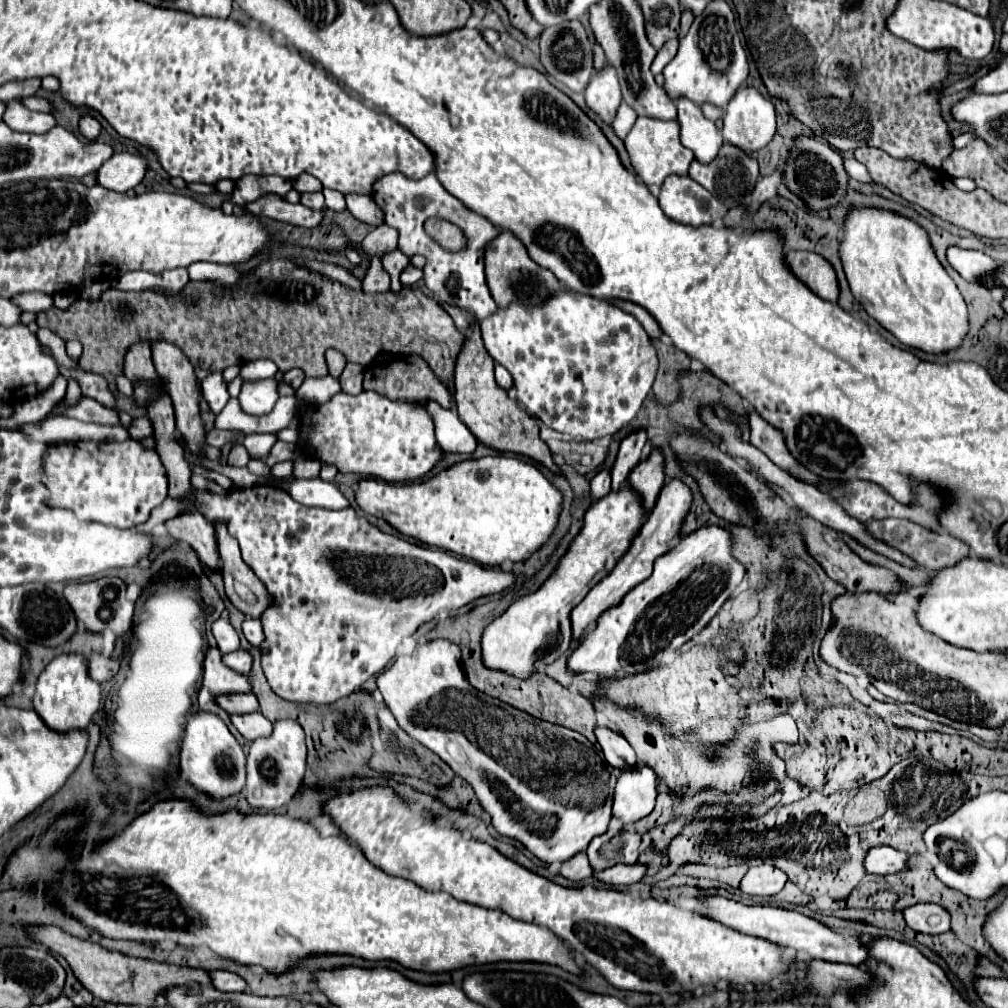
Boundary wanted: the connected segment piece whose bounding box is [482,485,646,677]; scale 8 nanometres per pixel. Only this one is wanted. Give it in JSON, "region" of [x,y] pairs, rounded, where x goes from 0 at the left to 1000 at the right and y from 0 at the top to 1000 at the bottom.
{"region":[[[619,481],[601,493],[589,497],[579,511],[575,529],[565,539],[563,547],[556,553],[548,570],[538,582],[526,590],[512,594],[496,612],[492,612],[478,630],[480,658],[488,664],[498,664],[508,670],[524,672],[552,656],[567,636],[565,606],[581,592],[581,588],[607,566],[611,557],[623,545],[629,531],[641,517],[641,507],[635,493]]]}

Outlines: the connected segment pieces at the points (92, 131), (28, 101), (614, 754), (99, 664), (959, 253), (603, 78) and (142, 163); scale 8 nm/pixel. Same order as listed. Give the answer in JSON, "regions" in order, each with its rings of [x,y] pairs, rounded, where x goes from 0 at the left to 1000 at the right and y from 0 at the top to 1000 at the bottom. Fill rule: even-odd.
{"regions":[[[[83,114],[83,116],[79,116],[79,132],[85,138],[95,138],[99,132],[99,122],[91,114]]],[[[32,94],[32,96],[24,96],[22,98],[22,104],[26,104],[28,108],[32,108],[32,110],[42,110],[42,112],[52,112],[52,108],[54,108],[54,104],[48,100],[48,98],[44,98],[44,96],[38,96],[38,94]]],[[[591,721],[589,729],[597,741],[601,755],[607,761],[617,763],[617,761],[629,761],[633,757],[627,739],[621,735],[621,731],[615,725],[609,725],[603,721]]],[[[93,648],[89,652],[89,672],[95,674],[97,678],[103,678],[107,674],[111,674],[115,668],[117,668],[117,654],[115,652],[105,652],[101,648]]],[[[940,245],[938,255],[942,263],[958,279],[966,279],[966,275],[972,275],[974,271],[986,271],[986,267],[990,267],[990,261],[974,249],[958,249],[952,245]]],[[[599,64],[597,68],[589,68],[585,82],[581,86],[581,104],[589,108],[599,120],[607,122],[613,104],[617,102],[617,92],[613,88],[613,76],[607,64]]],[[[113,152],[97,170],[97,184],[125,191],[133,188],[145,174],[147,160],[143,154],[137,152]]]]}

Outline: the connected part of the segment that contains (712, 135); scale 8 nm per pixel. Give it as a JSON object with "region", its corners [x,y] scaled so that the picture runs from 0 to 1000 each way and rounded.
{"region":[[[673,96],[671,106],[677,144],[687,148],[692,160],[704,162],[712,154],[714,144],[718,142],[710,124],[696,114],[696,108],[692,104],[681,100],[681,96]]]}

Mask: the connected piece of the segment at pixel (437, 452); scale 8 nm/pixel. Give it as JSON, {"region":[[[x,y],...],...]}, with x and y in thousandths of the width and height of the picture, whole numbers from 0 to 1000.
{"region":[[[337,388],[321,402],[302,404],[296,410],[296,418],[298,412],[300,443],[306,449],[313,447],[319,459],[329,459],[339,469],[357,469],[397,479],[423,471],[438,455],[438,445],[431,434],[431,420],[415,400],[387,398],[371,388],[359,388],[353,394]]]}

